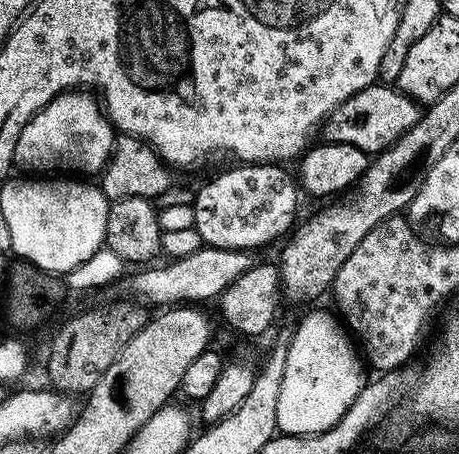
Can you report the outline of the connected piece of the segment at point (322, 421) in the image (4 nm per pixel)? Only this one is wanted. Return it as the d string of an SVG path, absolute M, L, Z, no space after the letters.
M314 311L304 316L286 347L280 405L276 405L278 431L283 435L315 435L327 431L344 417L344 409L356 401L364 386L363 356L341 318L330 311Z

